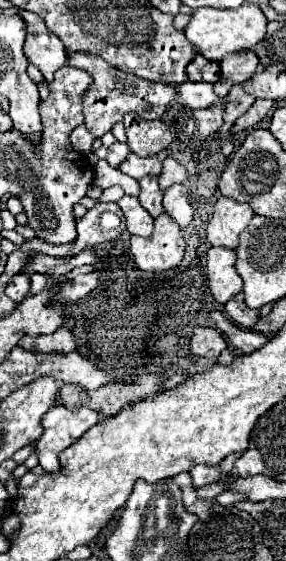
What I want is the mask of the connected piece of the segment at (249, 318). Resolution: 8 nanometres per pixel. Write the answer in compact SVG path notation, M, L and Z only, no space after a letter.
M237 294L233 300L229 300L229 302L225 304L225 310L227 310L229 318L231 318L233 322L237 322L239 326L243 326L243 328L253 328L255 322L259 320L259 316L261 316L259 310L247 308L247 304L245 304L245 300L243 300L243 294Z

